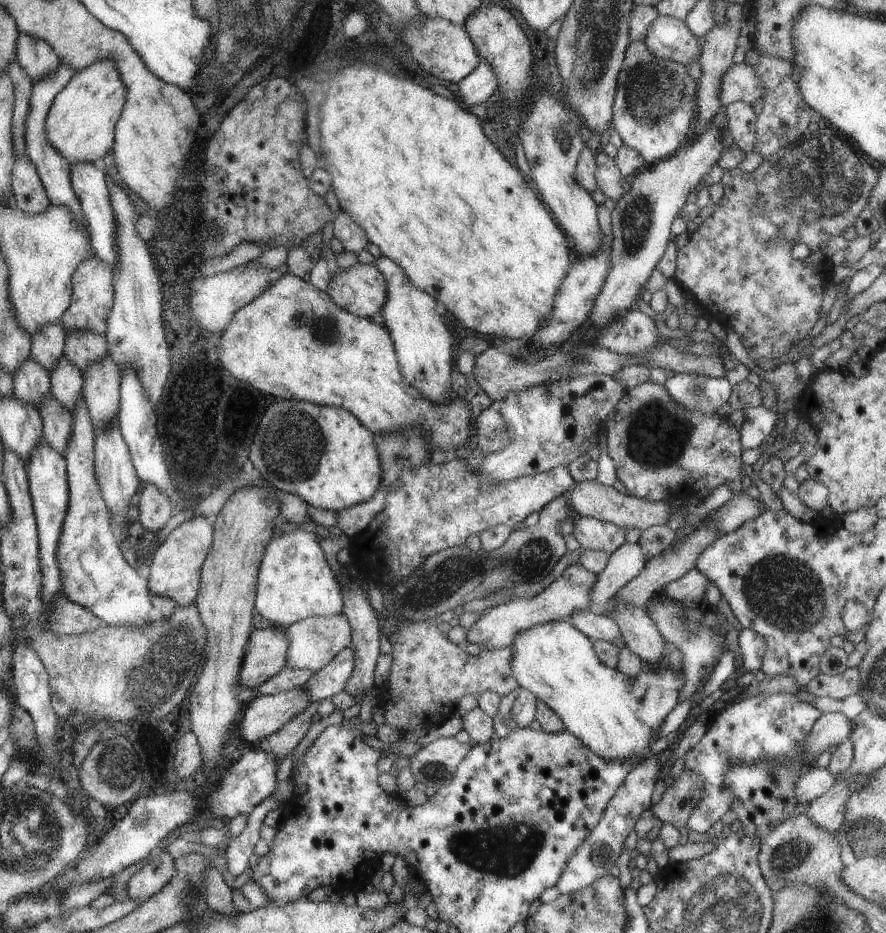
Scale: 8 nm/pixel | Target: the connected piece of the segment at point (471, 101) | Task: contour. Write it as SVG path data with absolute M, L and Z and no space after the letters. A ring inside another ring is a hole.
M481 58L478 66L465 79L461 79L457 86L459 86L459 96L470 107L485 102L489 96L492 96L498 89L498 82L489 63Z

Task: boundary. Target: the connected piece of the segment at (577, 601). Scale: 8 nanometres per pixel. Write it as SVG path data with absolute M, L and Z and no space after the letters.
M579 563L568 565L562 573L543 590L528 599L515 598L502 605L482 612L481 616L466 630L465 644L476 644L479 649L505 648L519 631L536 624L549 621L567 620L575 610L587 608L590 601L590 588L596 576L587 572Z

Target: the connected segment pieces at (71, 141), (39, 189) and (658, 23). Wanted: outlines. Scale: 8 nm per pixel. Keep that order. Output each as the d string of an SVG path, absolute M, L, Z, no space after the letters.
M111 59L96 60L91 66L76 72L71 82L55 97L47 117L48 139L53 148L66 156L72 166L75 163L100 164L103 156L114 148L116 128L127 102L127 87L117 65Z
M28 153L17 156L16 160L12 180L14 205L26 213L45 212L52 202L36 164L32 162Z
M659 15L654 20L642 41L653 56L685 66L695 62L699 54L697 40L685 22L667 15Z

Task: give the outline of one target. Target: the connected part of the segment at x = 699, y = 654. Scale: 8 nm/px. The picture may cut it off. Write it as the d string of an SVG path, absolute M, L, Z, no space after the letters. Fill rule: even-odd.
M655 596L645 606L657 630L662 633L663 640L673 644L681 652L680 672L684 678L683 686L679 689L680 696L685 700L701 686L702 680L709 678L709 672L713 670L717 658L727 650L723 646L724 636L717 628L703 627L699 619L703 616L705 609L702 606L688 606L677 601Z

